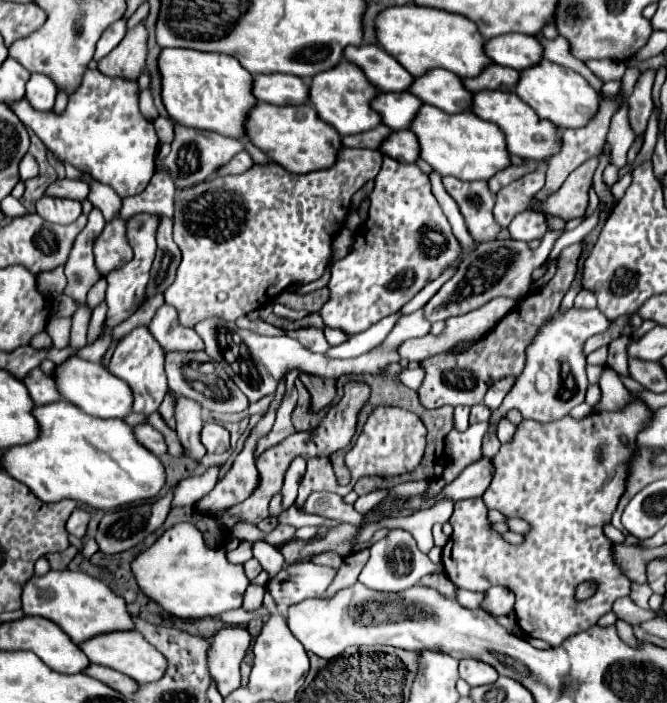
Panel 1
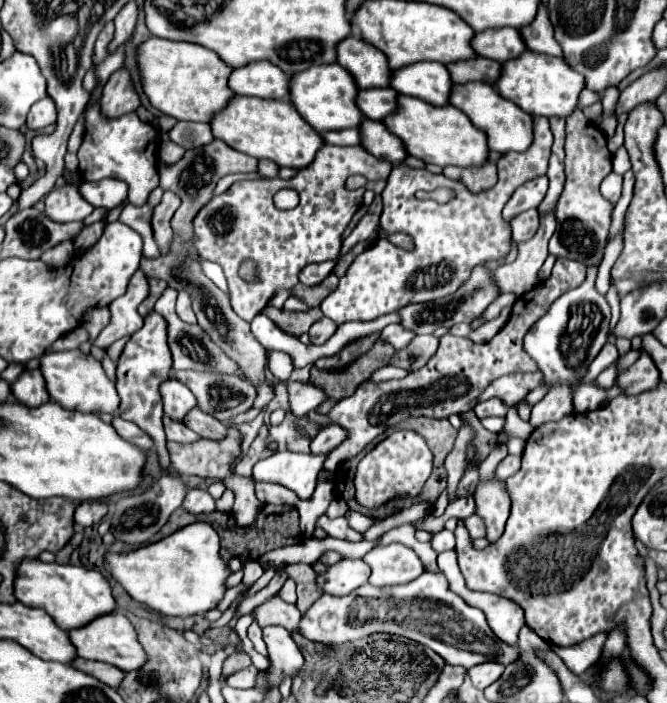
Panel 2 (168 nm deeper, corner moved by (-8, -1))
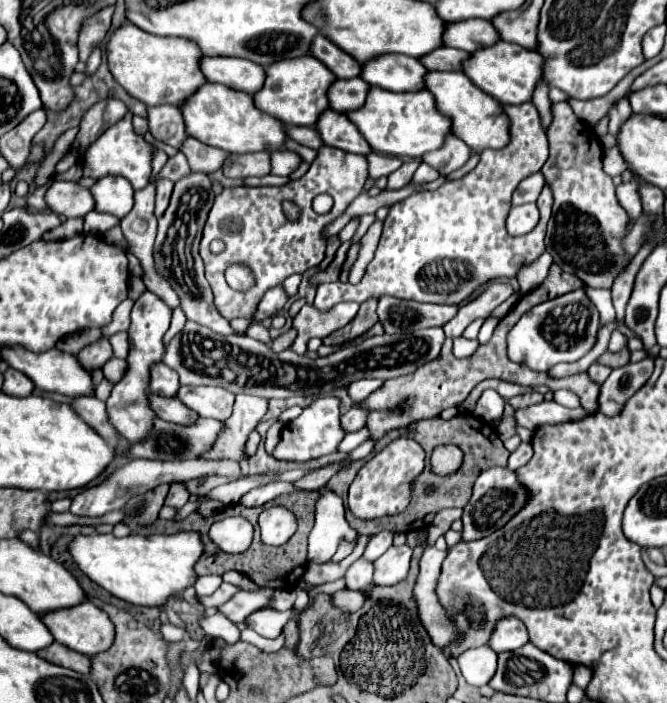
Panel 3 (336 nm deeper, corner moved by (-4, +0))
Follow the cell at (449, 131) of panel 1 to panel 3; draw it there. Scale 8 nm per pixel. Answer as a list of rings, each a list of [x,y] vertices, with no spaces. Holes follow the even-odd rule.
[[[372,86],[366,98],[366,104],[348,114],[350,120],[358,126],[362,136],[370,142],[372,150],[378,154],[390,156],[408,156],[422,158],[432,150],[440,150],[446,142],[446,136],[454,134],[452,120],[438,112],[434,96],[426,92],[390,92],[384,88]]]

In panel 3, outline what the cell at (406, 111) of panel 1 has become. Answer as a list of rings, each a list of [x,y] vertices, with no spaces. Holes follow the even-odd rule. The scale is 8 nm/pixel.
[[[362,78],[354,80],[336,80],[330,88],[330,108],[338,112],[352,112],[366,104],[366,92],[370,84]]]

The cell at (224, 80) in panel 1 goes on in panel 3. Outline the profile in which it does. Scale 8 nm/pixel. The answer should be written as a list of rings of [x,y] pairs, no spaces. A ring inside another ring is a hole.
[[[130,22],[120,26],[108,40],[108,66],[112,76],[130,96],[146,106],[170,104],[182,108],[190,96],[194,96],[198,88],[206,84],[206,76],[200,68],[202,58],[204,54],[198,50],[194,40],[158,38]]]

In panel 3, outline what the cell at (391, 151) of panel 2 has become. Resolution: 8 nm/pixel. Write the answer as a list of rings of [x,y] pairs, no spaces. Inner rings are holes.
[[[326,110],[322,114],[322,120],[318,120],[316,124],[316,130],[320,132],[326,146],[342,148],[346,152],[362,156],[372,152],[366,138],[360,134],[358,128],[354,128],[354,122],[350,122],[350,118],[344,112]]]

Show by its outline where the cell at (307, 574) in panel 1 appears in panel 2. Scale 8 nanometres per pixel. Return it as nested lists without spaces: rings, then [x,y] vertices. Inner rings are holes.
[[[342,559],[316,577],[316,583],[330,595],[346,595],[368,583],[370,567],[362,559]]]

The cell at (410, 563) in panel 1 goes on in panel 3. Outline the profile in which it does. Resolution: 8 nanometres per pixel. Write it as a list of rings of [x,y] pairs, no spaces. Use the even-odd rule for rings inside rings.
[[[390,546],[378,560],[374,560],[374,584],[392,586],[406,578],[412,550],[408,546]]]

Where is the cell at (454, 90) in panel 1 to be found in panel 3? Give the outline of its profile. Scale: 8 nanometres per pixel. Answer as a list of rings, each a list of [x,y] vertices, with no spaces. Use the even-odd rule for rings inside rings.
[[[382,56],[382,60],[362,66],[362,80],[390,92],[426,90],[426,74],[426,66],[420,60],[410,60],[408,56]]]

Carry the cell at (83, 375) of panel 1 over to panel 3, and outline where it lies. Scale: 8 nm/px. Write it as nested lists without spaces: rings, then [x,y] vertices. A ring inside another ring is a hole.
[[[12,348],[10,352],[2,352],[2,356],[12,368],[24,372],[34,382],[34,386],[42,392],[60,394],[68,400],[76,400],[76,398],[82,398],[82,396],[94,396],[92,374],[86,368],[82,368],[78,358],[72,356],[72,354],[60,352],[58,348],[50,348],[50,350],[40,352],[40,354],[24,350],[24,348]]]

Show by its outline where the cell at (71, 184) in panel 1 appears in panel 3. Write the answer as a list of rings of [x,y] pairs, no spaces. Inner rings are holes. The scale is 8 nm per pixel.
[[[104,176],[90,188],[90,192],[94,196],[98,212],[108,212],[118,218],[126,216],[134,204],[134,190],[130,182],[122,176]]]

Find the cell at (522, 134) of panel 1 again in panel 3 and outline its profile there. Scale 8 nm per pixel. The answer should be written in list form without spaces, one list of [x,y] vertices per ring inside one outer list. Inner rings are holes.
[[[430,72],[430,76],[426,76],[426,90],[434,94],[438,110],[452,118],[454,134],[474,152],[488,148],[500,150],[510,144],[510,120],[504,114],[502,104],[480,90],[464,72]]]

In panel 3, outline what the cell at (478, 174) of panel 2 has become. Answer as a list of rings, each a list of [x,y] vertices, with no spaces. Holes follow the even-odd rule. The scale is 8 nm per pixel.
[[[450,136],[450,140],[446,140],[446,148],[430,152],[430,156],[424,156],[422,160],[428,162],[432,168],[436,168],[440,174],[448,176],[470,160],[470,148],[456,136]]]

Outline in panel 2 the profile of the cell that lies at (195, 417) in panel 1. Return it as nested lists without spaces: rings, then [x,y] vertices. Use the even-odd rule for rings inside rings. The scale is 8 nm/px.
[[[170,377],[160,385],[160,395],[164,403],[164,415],[176,421],[182,421],[182,417],[196,405],[190,389],[182,385],[176,377]]]

